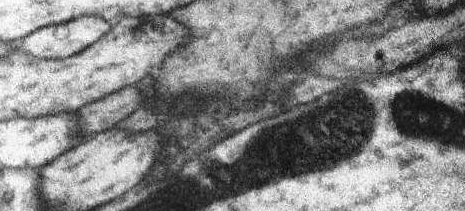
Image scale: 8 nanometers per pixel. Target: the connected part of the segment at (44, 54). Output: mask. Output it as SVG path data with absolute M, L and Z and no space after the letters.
M98 16L41 27L24 37L20 49L40 59L66 59L99 41L110 31L111 22Z

